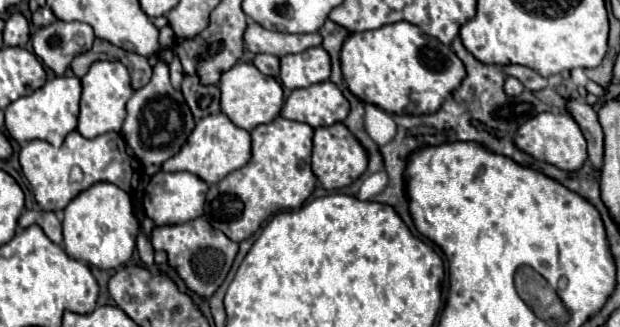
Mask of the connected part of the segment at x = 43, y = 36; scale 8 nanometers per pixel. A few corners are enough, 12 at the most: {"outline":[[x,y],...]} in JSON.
{"outline":[[55,21],[33,33],[33,51],[55,75],[91,49],[93,29]]}

